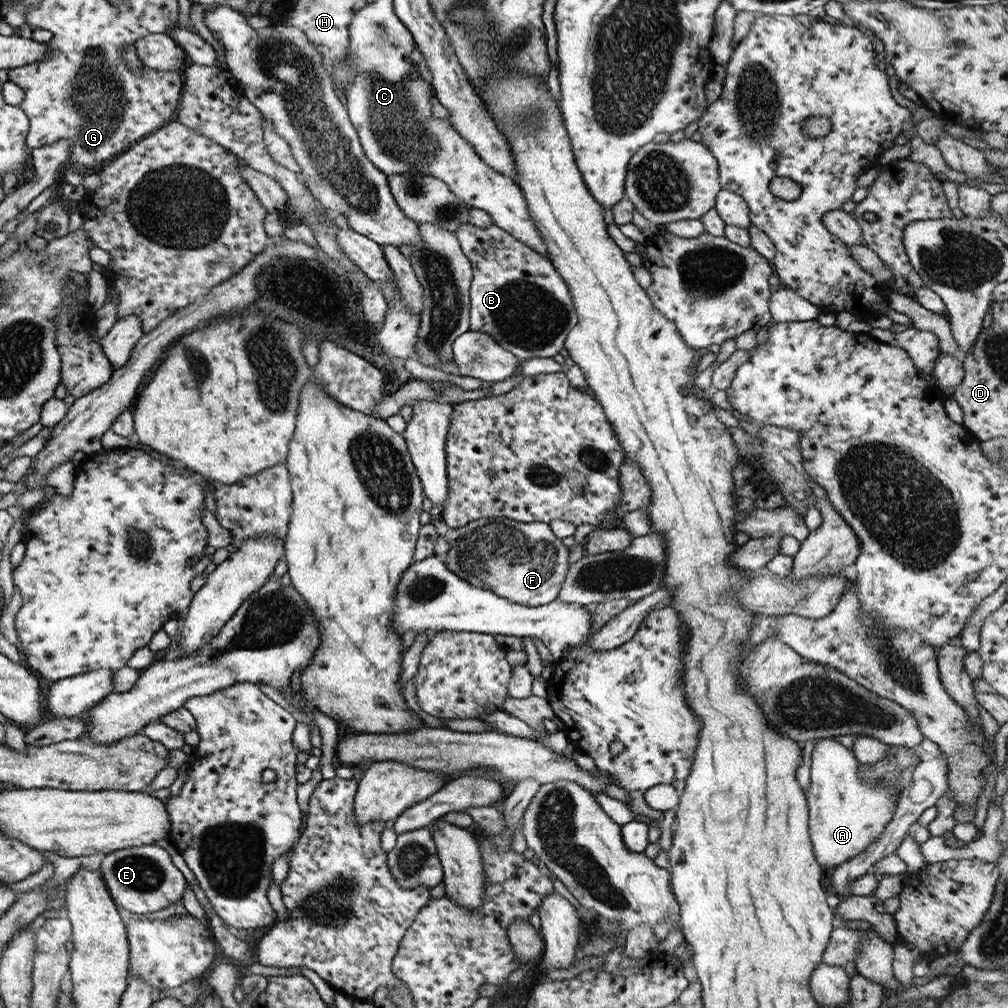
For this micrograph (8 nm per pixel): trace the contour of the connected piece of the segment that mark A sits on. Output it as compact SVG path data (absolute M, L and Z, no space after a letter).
M832 737L817 739L811 751L810 760L810 784L807 791L803 791L808 806L809 838L815 860L821 868L834 867L836 864L848 861L856 854L862 853L872 842L875 842L877 837L881 836L882 830L894 813L899 791L883 787L883 783L879 783L879 781L869 783L869 781L861 779L856 771L859 763L854 754Z

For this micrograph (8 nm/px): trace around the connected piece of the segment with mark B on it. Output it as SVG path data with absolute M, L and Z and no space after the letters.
M470 223L463 224L455 230L454 235L462 253L469 259L472 270L468 329L487 333L519 361L535 357L552 358L557 354L563 348L566 334L575 326L576 314L567 285L550 261L493 224L487 228L477 228Z

